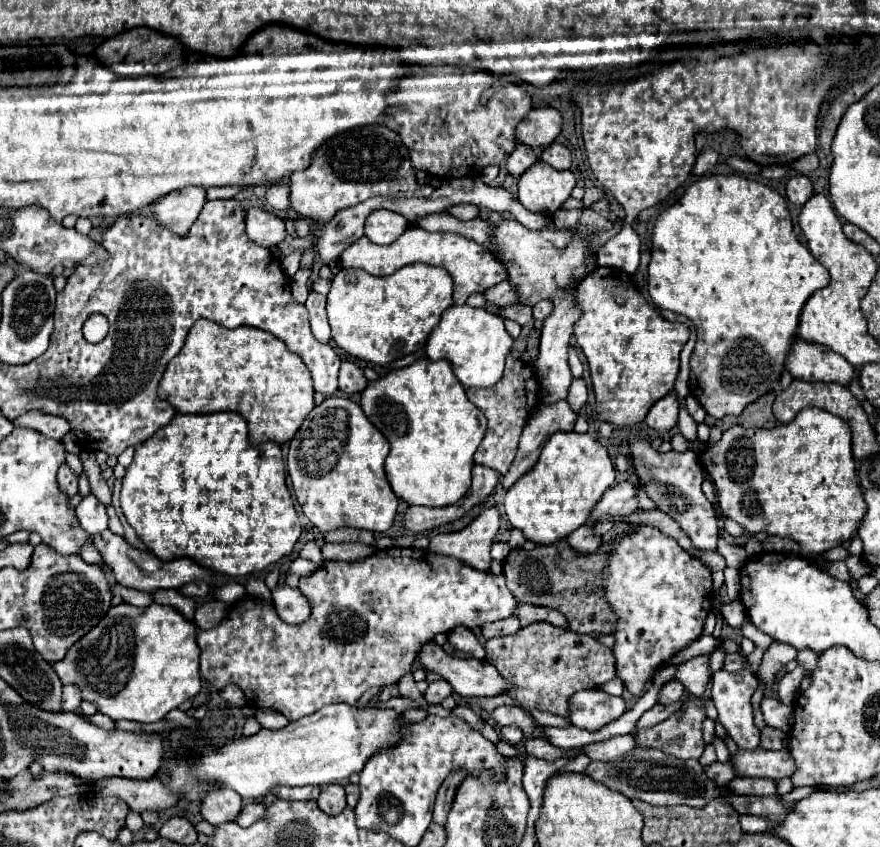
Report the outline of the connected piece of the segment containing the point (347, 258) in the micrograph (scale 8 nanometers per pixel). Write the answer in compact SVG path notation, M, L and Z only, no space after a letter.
M409 226L401 234L401 238L389 246L373 244L363 236L341 254L341 262L343 262L343 268L363 268L365 272L369 272L373 276L391 276L399 268L403 268L407 264L415 264L415 262L441 266L441 268L449 270L453 276L453 282L455 282L453 302L455 304L465 304L465 300L473 292L483 294L487 288L507 280L507 270L503 270L503 264L485 246L463 238L461 234L427 232L419 226Z

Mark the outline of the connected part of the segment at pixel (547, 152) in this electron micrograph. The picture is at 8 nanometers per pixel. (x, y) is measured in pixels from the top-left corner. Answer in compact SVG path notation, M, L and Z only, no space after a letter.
M553 142L551 146L547 146L541 154L541 160L551 164L555 170L569 170L571 168L571 152L567 150L567 146Z

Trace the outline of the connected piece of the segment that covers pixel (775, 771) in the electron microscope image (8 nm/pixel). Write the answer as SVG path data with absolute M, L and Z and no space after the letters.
M737 750L737 754L729 762L735 766L737 776L781 780L795 772L795 762L787 750Z

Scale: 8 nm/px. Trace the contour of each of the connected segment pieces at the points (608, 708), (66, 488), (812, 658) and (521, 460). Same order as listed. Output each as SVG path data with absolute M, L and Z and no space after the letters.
M583 690L569 698L569 722L577 728L597 732L625 712L623 698L605 694L603 690Z
M63 464L61 468L59 468L59 474L57 474L57 484L59 484L59 488L63 490L63 494L67 494L67 496L75 496L77 494L77 474L73 474L71 472L71 468L67 466L67 464Z
M801 650L799 656L797 656L797 664L799 666L805 666L805 680L801 682L801 690L805 690L809 686L809 676L815 668L815 662L817 662L817 654L811 652L811 650Z
M559 400L549 406L537 406L531 412L531 418L519 438L519 450L509 472L501 476L503 488L509 490L517 482L517 478L527 474L539 460L539 454L549 436L555 432L571 432L575 420L577 414L571 410L567 400Z

